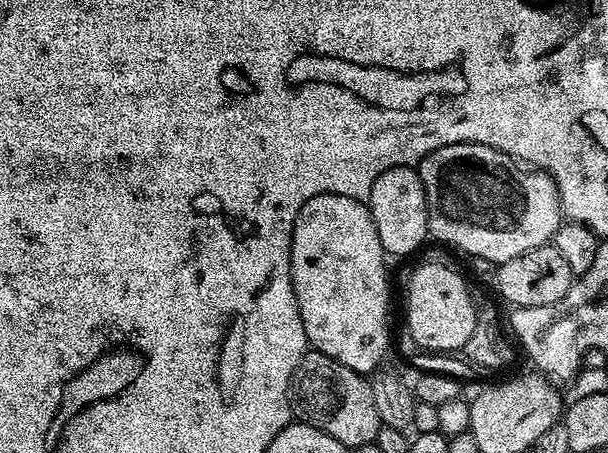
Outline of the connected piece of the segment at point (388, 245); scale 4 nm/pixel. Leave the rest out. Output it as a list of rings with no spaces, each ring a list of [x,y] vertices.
[[[414,166],[385,169],[385,173],[381,173],[377,181],[373,181],[373,189],[365,202],[367,208],[371,210],[373,225],[377,225],[377,237],[381,237],[381,245],[388,256],[411,255],[423,242],[428,242],[427,194],[419,172]]]

